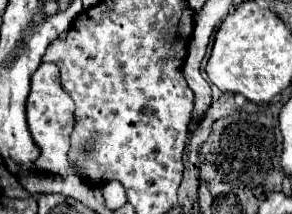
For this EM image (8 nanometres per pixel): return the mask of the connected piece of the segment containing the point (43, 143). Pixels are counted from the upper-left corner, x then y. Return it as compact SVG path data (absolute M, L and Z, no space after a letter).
M40 64L34 72L30 96L26 102L26 122L32 140L36 140L36 146L40 148L40 156L38 162L34 162L34 170L60 178L76 174L74 164L70 164L68 160L70 134L74 128L74 100L70 100L70 96L64 92L56 64Z

